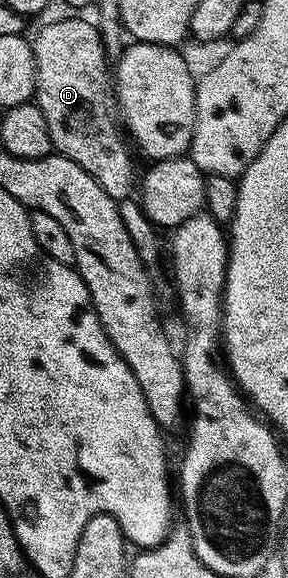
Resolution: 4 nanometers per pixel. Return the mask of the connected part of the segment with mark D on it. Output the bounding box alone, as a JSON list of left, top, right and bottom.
[33,20,137,202]

